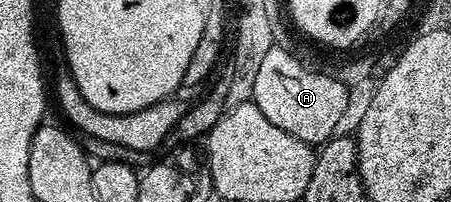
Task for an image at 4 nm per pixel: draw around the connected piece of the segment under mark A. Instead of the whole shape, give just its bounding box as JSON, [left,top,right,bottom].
[251,46,349,146]

